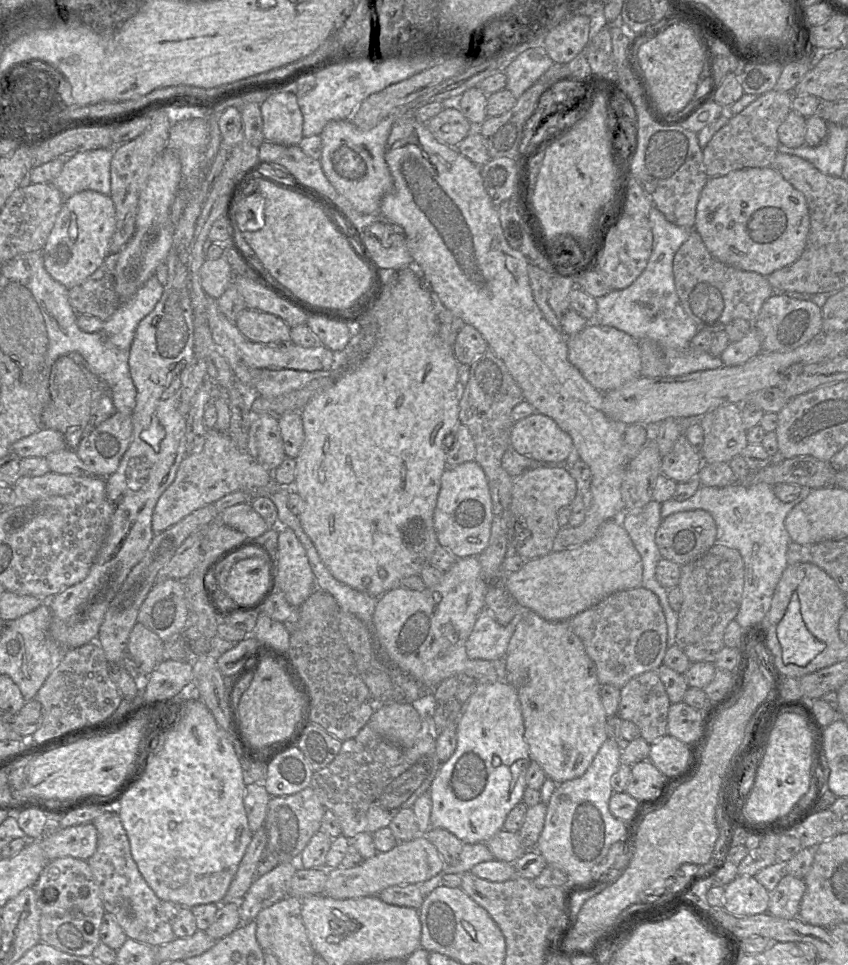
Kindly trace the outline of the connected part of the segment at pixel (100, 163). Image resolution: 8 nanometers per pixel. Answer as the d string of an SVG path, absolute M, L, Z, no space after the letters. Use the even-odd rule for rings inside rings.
M100 148L77 153L64 163L61 172L52 180L51 184L61 192L64 200L84 190L110 195L110 165L113 152L113 148Z

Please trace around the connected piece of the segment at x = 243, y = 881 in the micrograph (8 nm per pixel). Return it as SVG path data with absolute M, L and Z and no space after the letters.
M261 827L253 833L237 872L220 904L239 902L249 890L256 878L256 869L262 853L267 848L268 836L266 829Z

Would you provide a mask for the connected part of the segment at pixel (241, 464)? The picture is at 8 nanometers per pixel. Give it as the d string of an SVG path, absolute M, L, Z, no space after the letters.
M210 429L204 446L198 453L188 454L182 460L172 484L162 493L152 515L152 530L158 534L193 511L213 504L223 496L235 492L255 492L267 485L272 473L265 469L248 451L239 450L228 433Z

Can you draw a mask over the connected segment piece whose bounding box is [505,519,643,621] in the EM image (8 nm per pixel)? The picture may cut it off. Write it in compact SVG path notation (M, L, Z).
M619 519L604 522L588 542L572 549L553 550L551 553L526 560L523 567L505 574L505 586L519 606L531 610L546 621L568 621L591 608L609 595L641 586L642 560Z

